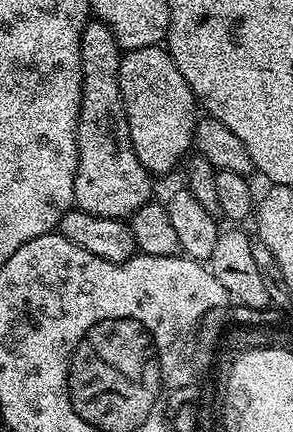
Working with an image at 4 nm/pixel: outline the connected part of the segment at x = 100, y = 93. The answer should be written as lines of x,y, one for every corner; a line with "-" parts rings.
90,19
81,35
81,109
77,119
77,173
73,202
87,214
128,221
129,217
135,214
135,210
139,210
139,206
154,199
155,180
139,162
131,142
123,98
119,90
119,62
122,55
123,49
117,44
117,33
105,21

